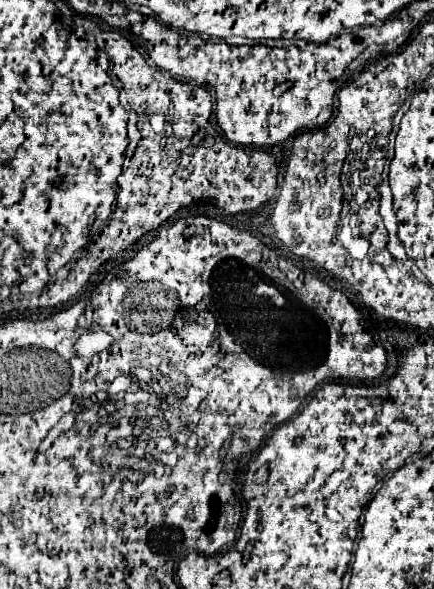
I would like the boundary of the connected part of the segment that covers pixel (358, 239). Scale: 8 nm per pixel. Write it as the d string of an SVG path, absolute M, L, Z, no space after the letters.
M347 224L345 230L341 230L341 234L337 230L337 238L339 238L339 244L343 244L343 248L349 252L351 258L355 258L355 260L367 258L371 242L369 242L369 238L363 238L361 234L353 232L353 226Z

